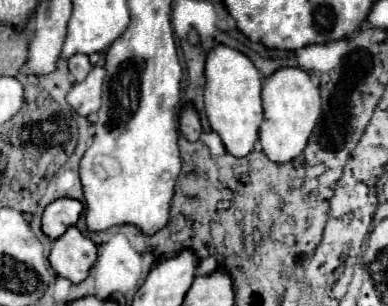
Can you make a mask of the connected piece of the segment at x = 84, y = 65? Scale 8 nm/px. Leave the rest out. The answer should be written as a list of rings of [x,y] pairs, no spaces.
[[[74,54],[72,58],[68,58],[68,68],[70,68],[70,74],[74,76],[74,80],[80,82],[88,76],[88,72],[92,70],[92,64],[86,54]]]

